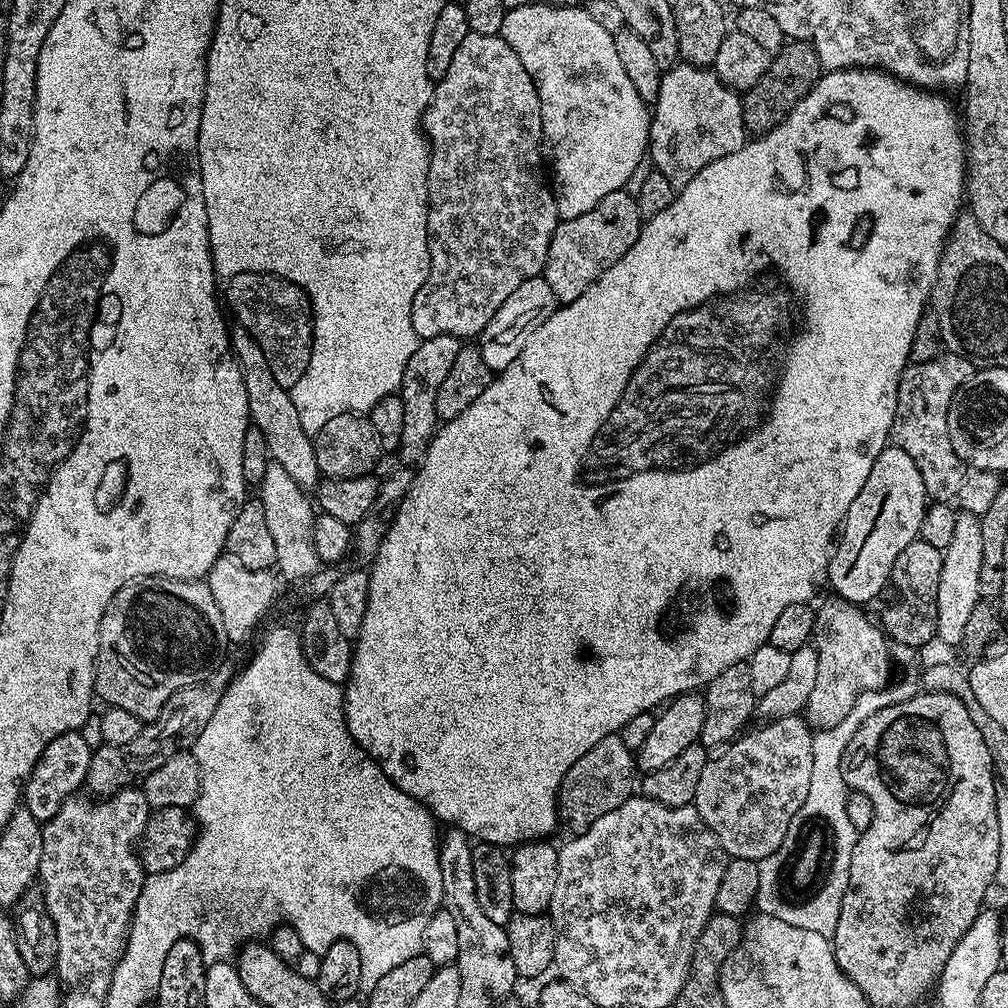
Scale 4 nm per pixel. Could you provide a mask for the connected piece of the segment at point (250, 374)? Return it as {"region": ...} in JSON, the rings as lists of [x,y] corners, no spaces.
{"region":[[[242,327],[231,329],[232,352],[242,370],[242,378],[246,382],[246,398],[248,399],[248,419],[258,430],[262,430],[262,438],[266,438],[269,457],[298,482],[306,490],[319,485],[322,477],[318,470],[318,462],[312,445],[313,437],[302,430],[302,422],[298,419],[298,409],[294,407],[292,393],[283,388],[274,378],[270,370],[270,362],[266,362],[266,354],[262,354],[262,346],[254,342],[254,338]]]}

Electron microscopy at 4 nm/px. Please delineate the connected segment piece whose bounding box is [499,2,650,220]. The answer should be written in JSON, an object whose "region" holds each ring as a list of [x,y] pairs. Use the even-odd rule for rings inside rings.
{"region":[[[530,2],[526,6],[509,8],[499,35],[514,50],[514,54],[518,54],[522,66],[526,66],[526,74],[530,74],[538,90],[544,135],[542,144],[546,149],[546,160],[550,165],[551,179],[554,181],[557,217],[560,220],[578,218],[578,214],[594,210],[594,206],[598,206],[598,202],[602,202],[606,194],[621,191],[627,185],[630,174],[634,174],[634,166],[638,166],[638,162],[646,158],[649,105],[639,97],[633,83],[627,77],[625,67],[622,66],[615,50],[613,33],[607,32],[597,21],[591,19],[587,9],[583,7]],[[516,24],[540,25],[537,26],[536,32],[516,32]],[[579,44],[588,48],[584,56],[572,56],[571,48],[576,48]]]}

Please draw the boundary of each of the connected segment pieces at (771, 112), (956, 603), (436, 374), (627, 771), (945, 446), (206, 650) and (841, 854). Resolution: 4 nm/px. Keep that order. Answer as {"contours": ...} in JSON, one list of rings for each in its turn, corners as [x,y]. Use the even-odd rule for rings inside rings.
{"contours":[[[[788,42],[768,61],[766,74],[753,88],[743,93],[744,127],[749,133],[763,134],[774,130],[786,117],[791,108],[820,80],[822,69],[818,54],[810,44]]],[[[961,511],[958,523],[954,526],[954,539],[950,546],[942,549],[942,578],[938,578],[938,622],[936,623],[936,640],[944,644],[963,645],[966,634],[966,622],[974,614],[974,606],[981,601],[978,590],[978,574],[982,574],[982,526],[980,516]]],[[[438,334],[434,338],[420,340],[416,345],[414,354],[410,354],[410,362],[406,362],[406,370],[402,374],[399,395],[402,398],[402,438],[398,449],[399,463],[404,466],[416,466],[423,460],[428,452],[430,442],[436,437],[438,417],[436,415],[436,403],[438,402],[438,390],[454,357],[462,347],[459,336],[450,334]]],[[[620,734],[607,736],[586,750],[586,754],[582,754],[582,758],[578,758],[578,762],[566,770],[566,778],[562,778],[560,787],[559,819],[569,833],[574,834],[578,828],[584,832],[594,822],[598,822],[602,814],[610,814],[610,810],[631,800],[637,788],[638,765],[634,752],[627,748]]],[[[945,351],[934,360],[927,360],[921,364],[909,363],[900,375],[898,386],[898,406],[896,417],[892,423],[891,443],[895,447],[906,450],[910,458],[918,466],[918,474],[922,474],[922,486],[925,497],[932,502],[952,502],[957,499],[962,482],[966,473],[966,466],[958,454],[954,454],[954,446],[950,446],[950,426],[948,425],[948,411],[954,394],[961,386],[971,378],[974,366],[968,360],[956,356],[954,353]]],[[[143,576],[140,580],[132,580],[122,590],[110,598],[110,606],[106,606],[106,614],[100,623],[100,649],[96,651],[96,687],[95,695],[105,701],[105,705],[122,710],[130,710],[142,722],[158,718],[158,714],[166,706],[166,702],[175,692],[182,690],[191,684],[197,684],[199,680],[205,680],[212,672],[225,663],[224,651],[230,648],[230,641],[226,634],[226,626],[222,626],[222,614],[214,602],[214,594],[210,594],[210,586],[204,580],[175,580],[165,576]]],[[[818,812],[818,814],[816,814],[816,816],[812,816],[810,820],[804,820],[804,822],[802,822],[802,830],[798,830],[798,834],[796,834],[796,836],[792,836],[792,844],[782,844],[782,847],[784,848],[784,852],[776,850],[772,856],[766,857],[766,859],[760,864],[760,869],[758,870],[758,894],[756,895],[756,904],[760,906],[764,904],[763,911],[773,916],[777,916],[778,918],[782,918],[782,922],[800,924],[803,928],[809,928],[815,932],[822,932],[825,934],[835,932],[836,927],[838,926],[838,914],[840,913],[840,907],[842,906],[842,898],[844,897],[846,881],[850,878],[850,858],[852,855],[848,852],[848,828],[840,828],[840,836],[838,836],[838,832],[836,832],[834,824],[828,820],[828,816],[824,816],[824,814],[820,814],[820,812]],[[814,830],[816,830],[817,834],[820,835],[824,841],[821,842],[820,848],[813,850],[812,857],[808,860],[808,856],[804,852],[808,852],[812,848],[812,834]]]]}

